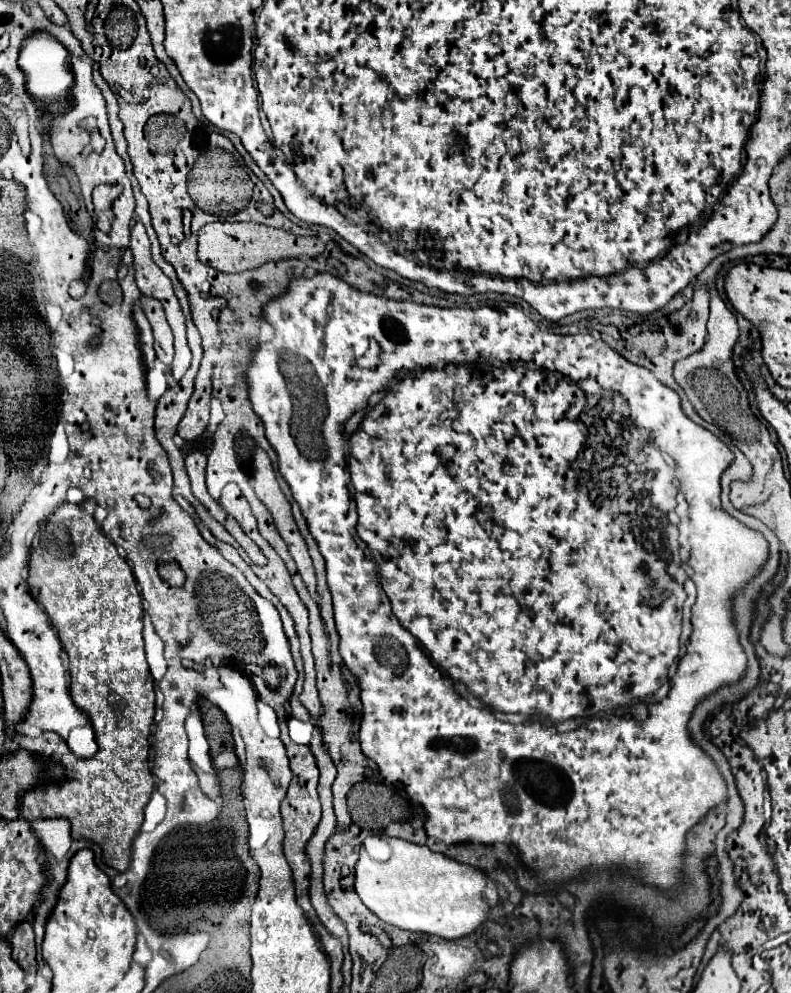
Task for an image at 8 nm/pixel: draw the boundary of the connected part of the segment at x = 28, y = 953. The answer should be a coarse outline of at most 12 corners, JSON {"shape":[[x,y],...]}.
{"shape":[[26,921],[10,937],[12,957],[26,971],[36,973],[36,945]]}

